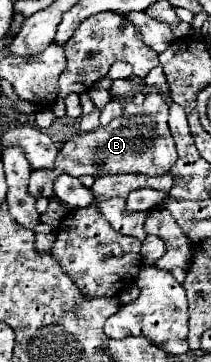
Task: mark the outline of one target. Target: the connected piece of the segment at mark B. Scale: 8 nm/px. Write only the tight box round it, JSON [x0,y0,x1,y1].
[27,93,177,197]

